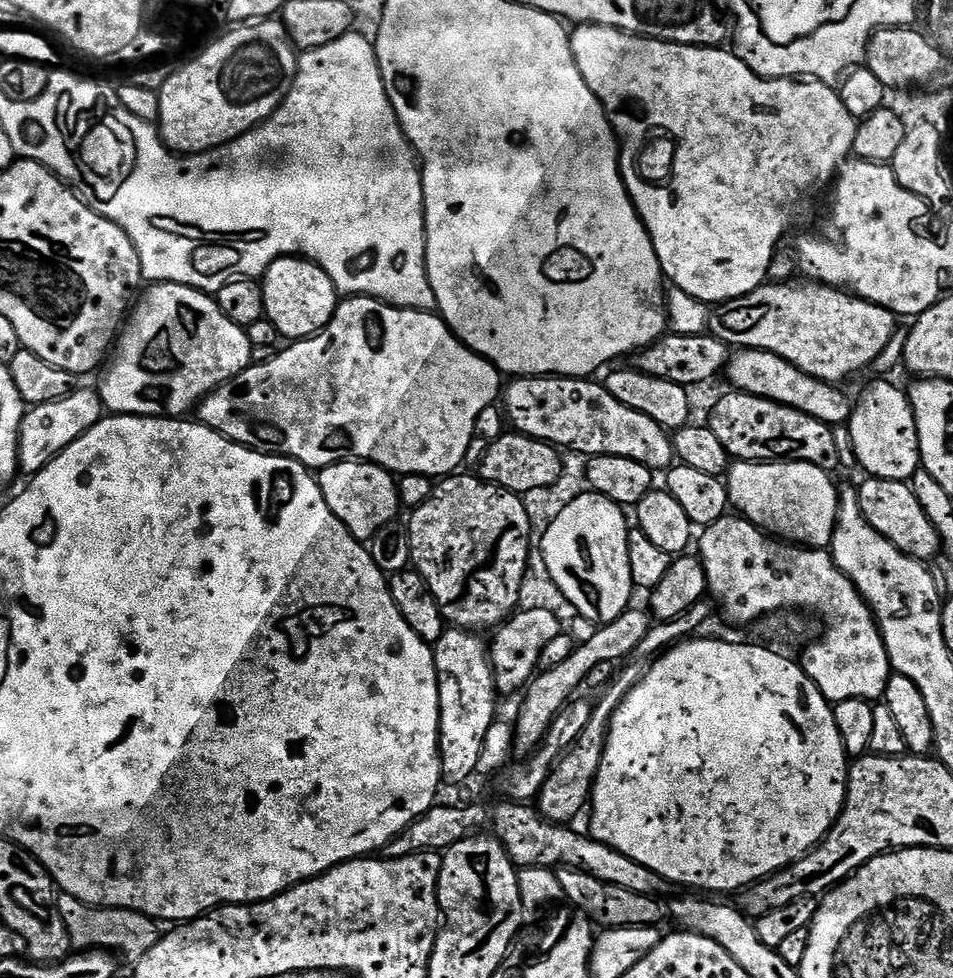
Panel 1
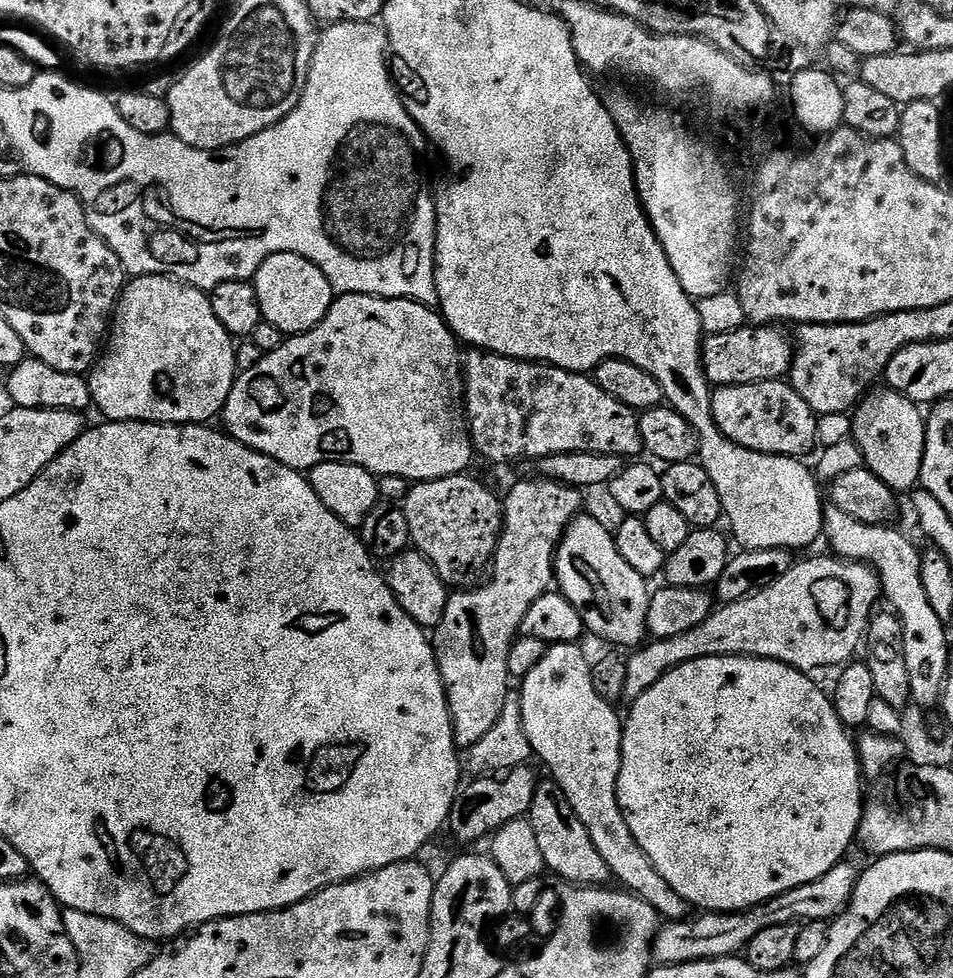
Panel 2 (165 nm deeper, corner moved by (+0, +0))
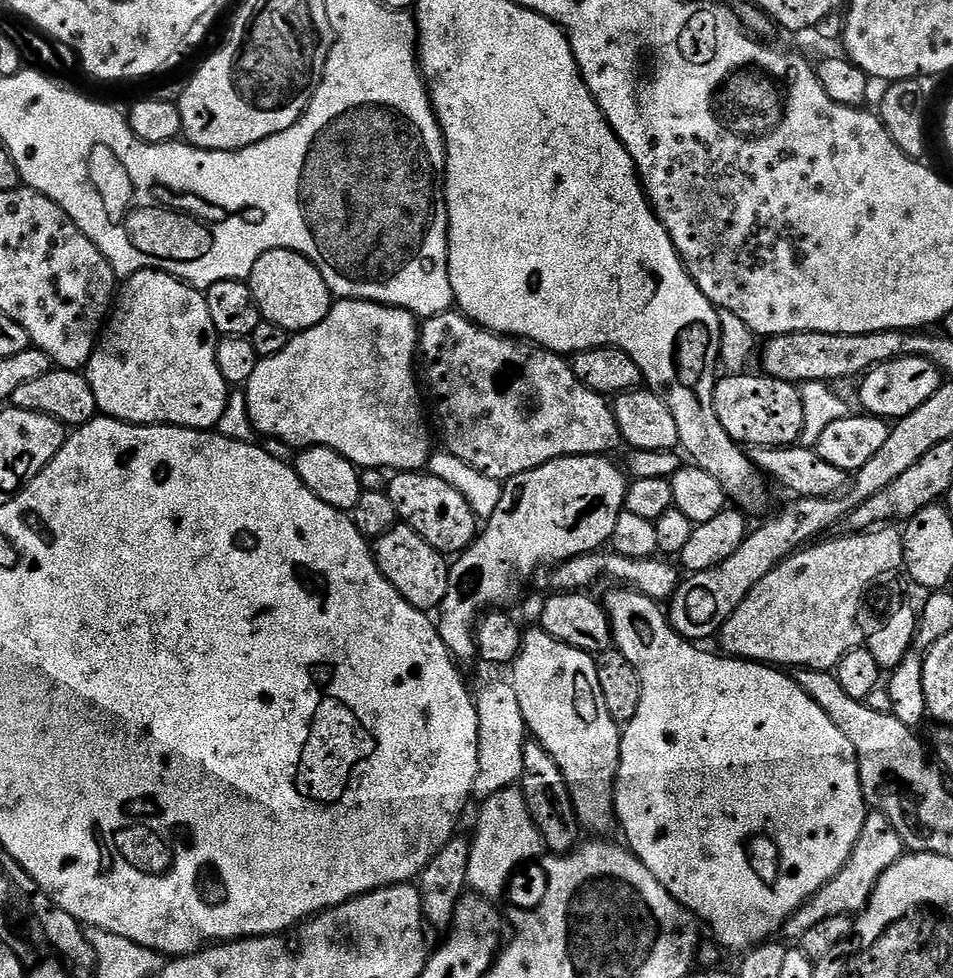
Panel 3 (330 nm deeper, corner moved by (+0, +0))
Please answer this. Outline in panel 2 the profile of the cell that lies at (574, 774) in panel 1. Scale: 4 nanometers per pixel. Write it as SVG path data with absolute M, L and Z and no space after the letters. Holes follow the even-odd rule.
M827 555L793 563L772 585L740 601L720 604L706 622L694 626L694 630L686 630L686 634L637 647L628 656L624 700L636 701L655 688L666 673L698 658L757 656L777 660L805 674L815 673L815 668L847 665L865 639L868 621L877 607L876 599L881 599L882 589L875 568L858 560Z

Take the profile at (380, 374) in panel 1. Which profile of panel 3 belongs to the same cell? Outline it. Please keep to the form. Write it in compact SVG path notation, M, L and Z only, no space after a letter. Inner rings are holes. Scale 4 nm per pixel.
M337 299L326 318L318 322L305 332L295 333L289 339L286 350L282 354L265 356L250 374L250 382L246 385L248 397L248 416L252 420L252 426L261 437L273 436L284 444L289 444L295 450L305 448L329 448L346 457L351 464L363 470L365 468L378 468L397 472L419 472L428 463L434 451L432 436L428 433L428 420L424 417L424 408L420 405L420 392L422 396L422 384L416 381L416 364L418 365L418 349L420 346L420 324L417 317L405 308L390 308L386 304L375 304L373 300L342 300Z

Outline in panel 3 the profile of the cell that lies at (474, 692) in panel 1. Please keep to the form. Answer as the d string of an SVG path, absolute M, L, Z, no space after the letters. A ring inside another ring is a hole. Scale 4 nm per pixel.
M607 455L563 456L503 481L498 510L479 529L476 541L451 561L448 570L450 586L446 586L446 598L439 607L438 627L442 642L452 651L452 659L457 662L477 659L476 626L480 617L489 610L514 603L540 564L556 566L576 556L599 553L603 549L600 547L611 541L614 526L624 512L629 483L625 469Z

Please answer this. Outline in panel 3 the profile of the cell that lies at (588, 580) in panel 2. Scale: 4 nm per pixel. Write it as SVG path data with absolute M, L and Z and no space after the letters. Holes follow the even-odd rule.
M623 586L613 587L608 597L603 597L602 603L608 609L608 621L612 623L612 638L615 651L621 652L638 670L638 678L642 682L642 698L638 702L638 714L629 724L623 725L620 738L620 765L616 775L616 818L619 831L624 831L627 847L641 860L666 886L666 890L681 906L687 908L697 921L708 923L713 932L715 943L721 949L729 948L732 952L747 953L749 950L773 939L772 936L783 929L784 924L810 897L822 890L842 866L846 866L852 857L854 846L858 842L858 834L862 834L862 826L866 815L866 805L858 762L854 754L854 746L850 746L850 738L830 722L826 710L810 698L798 686L798 682L787 671L776 666L757 664L754 660L733 658L727 654L715 656L712 652L703 652L703 647L697 646L691 640L683 640L672 629L665 609L659 601L634 592Z

